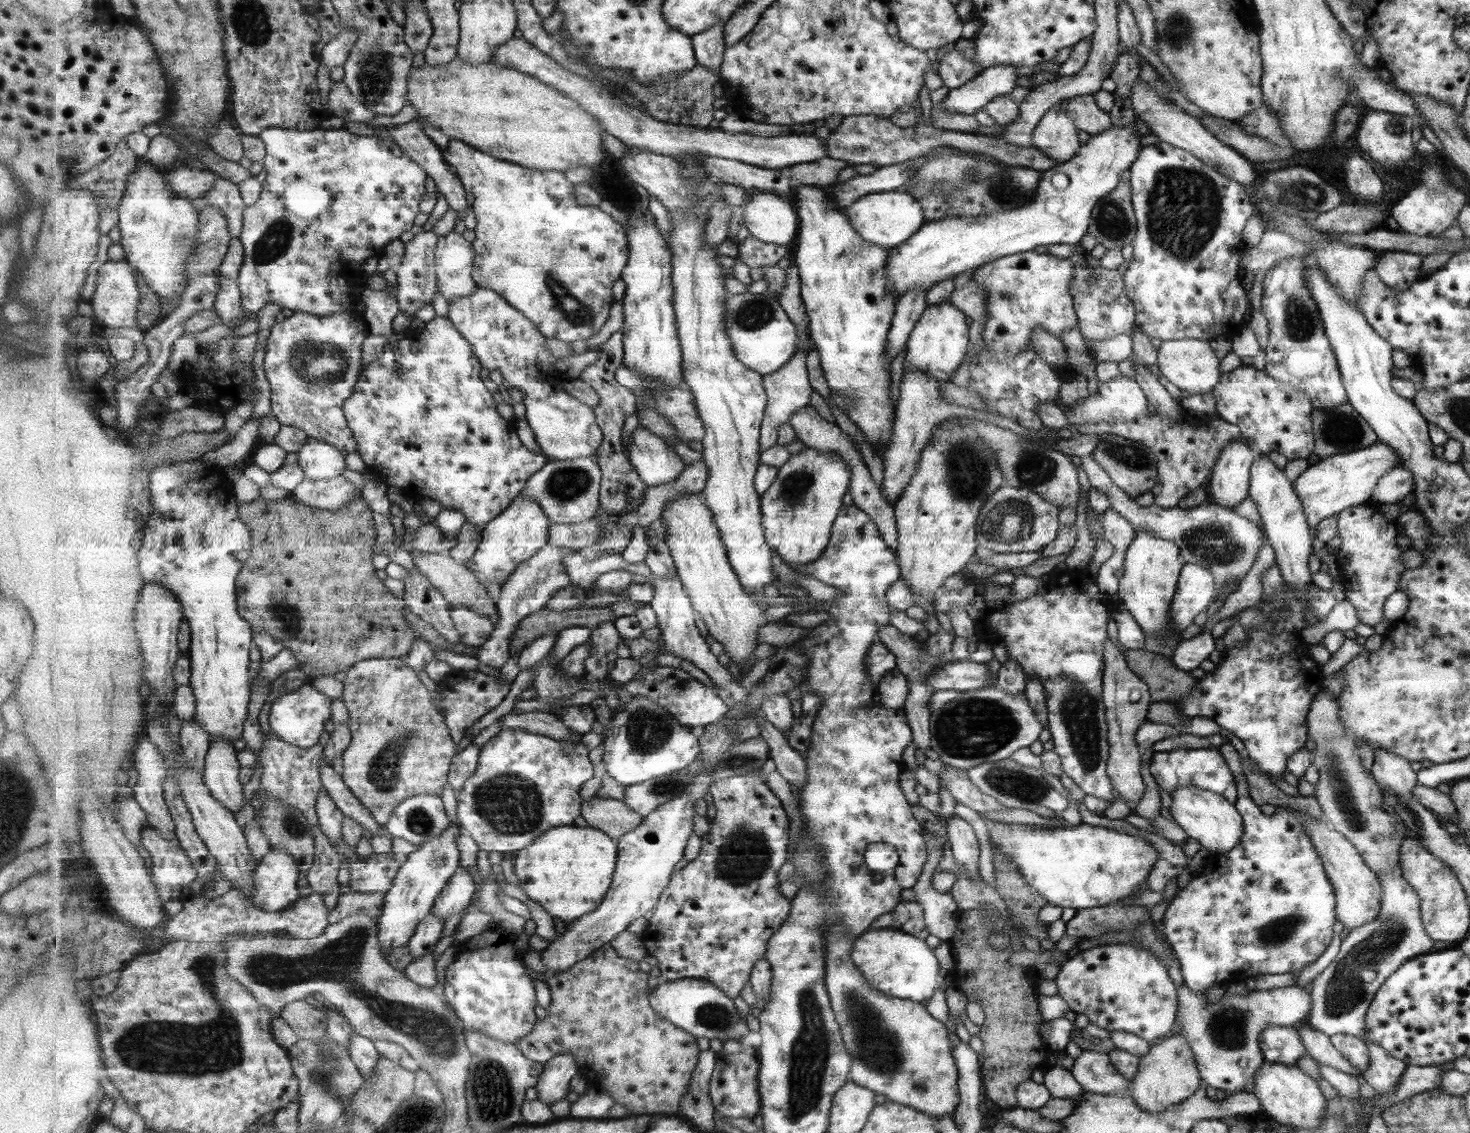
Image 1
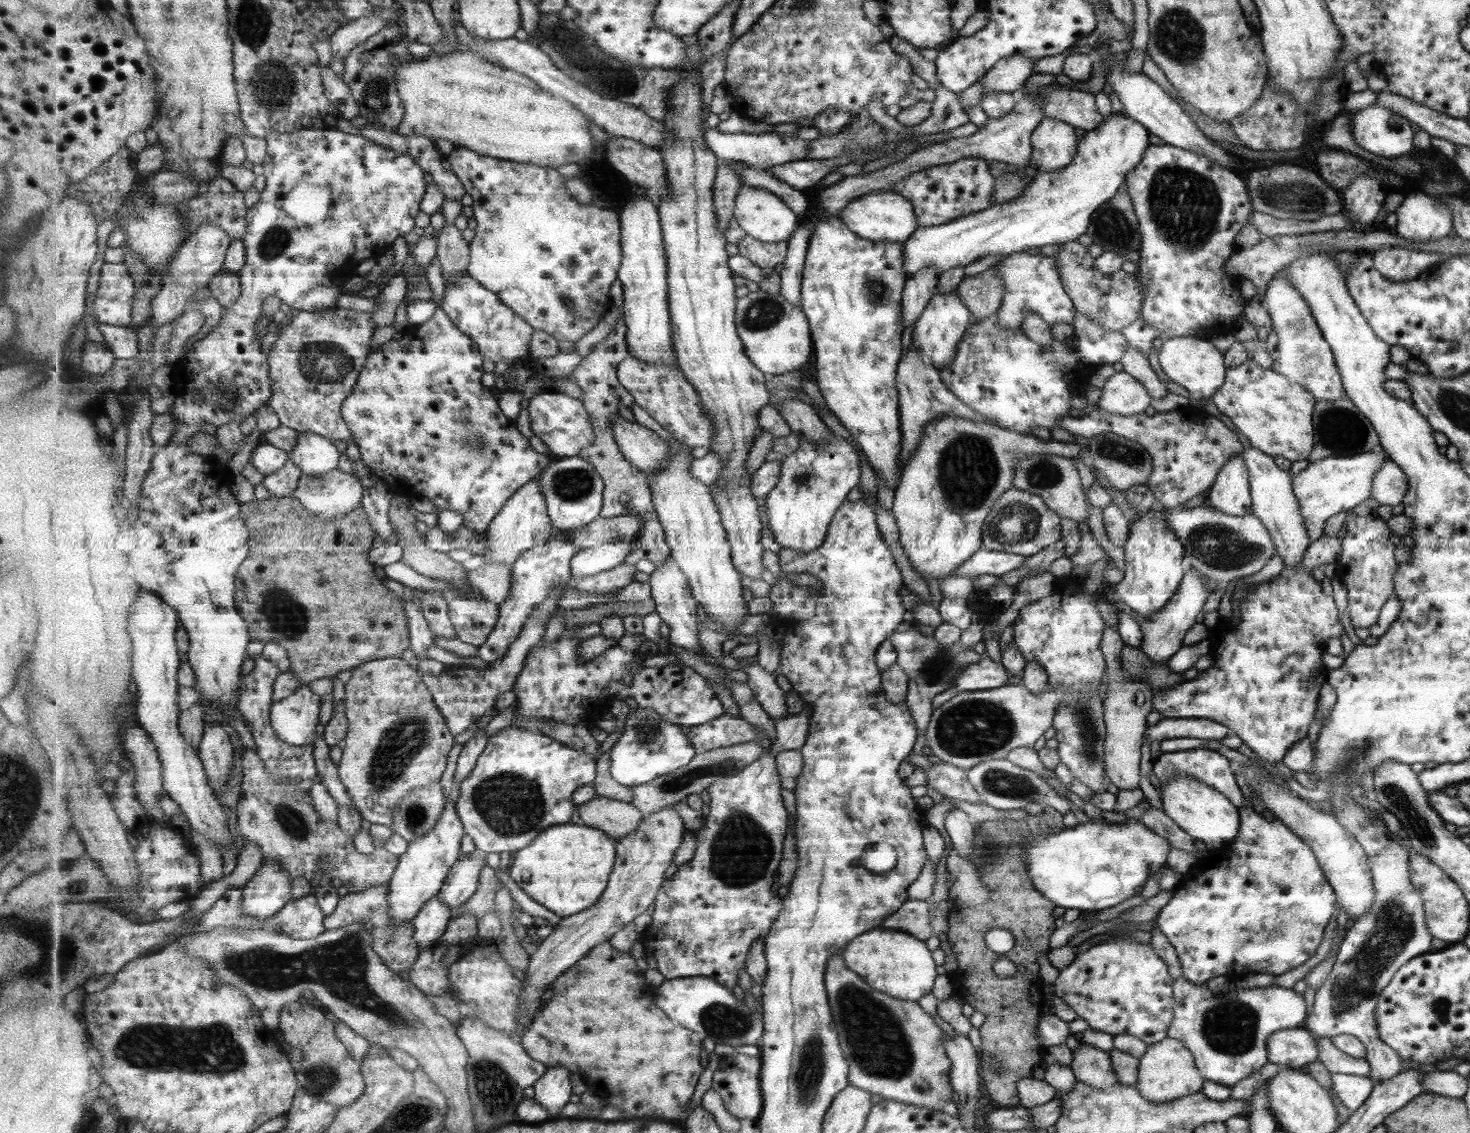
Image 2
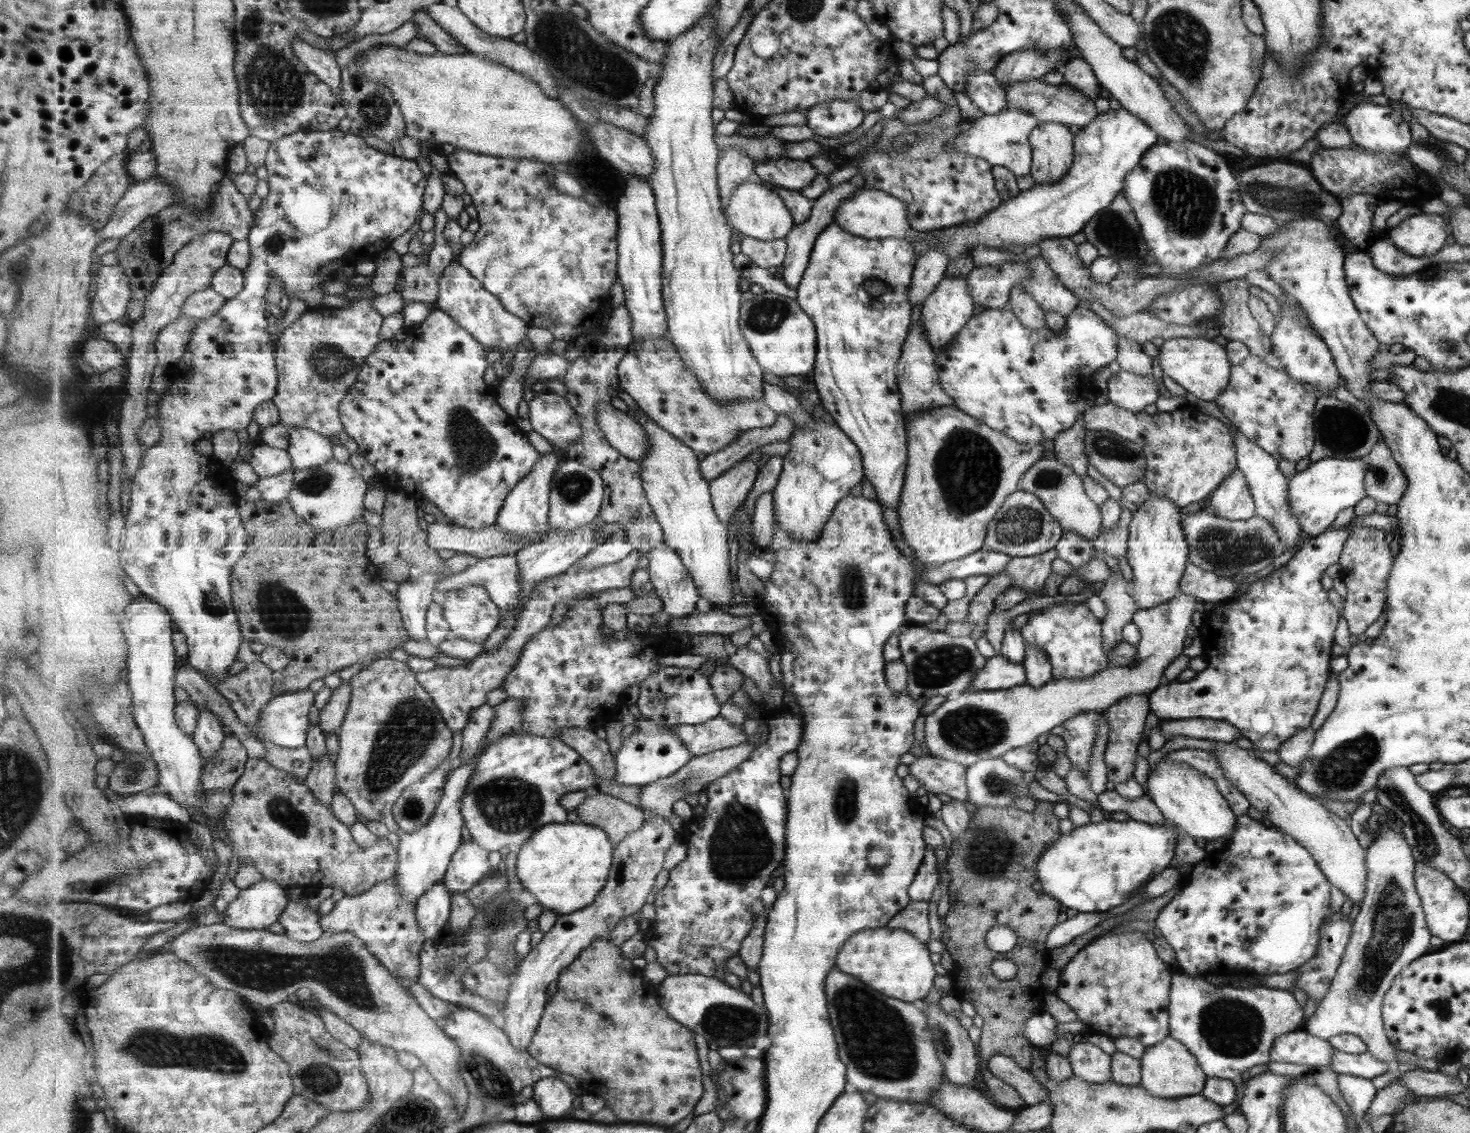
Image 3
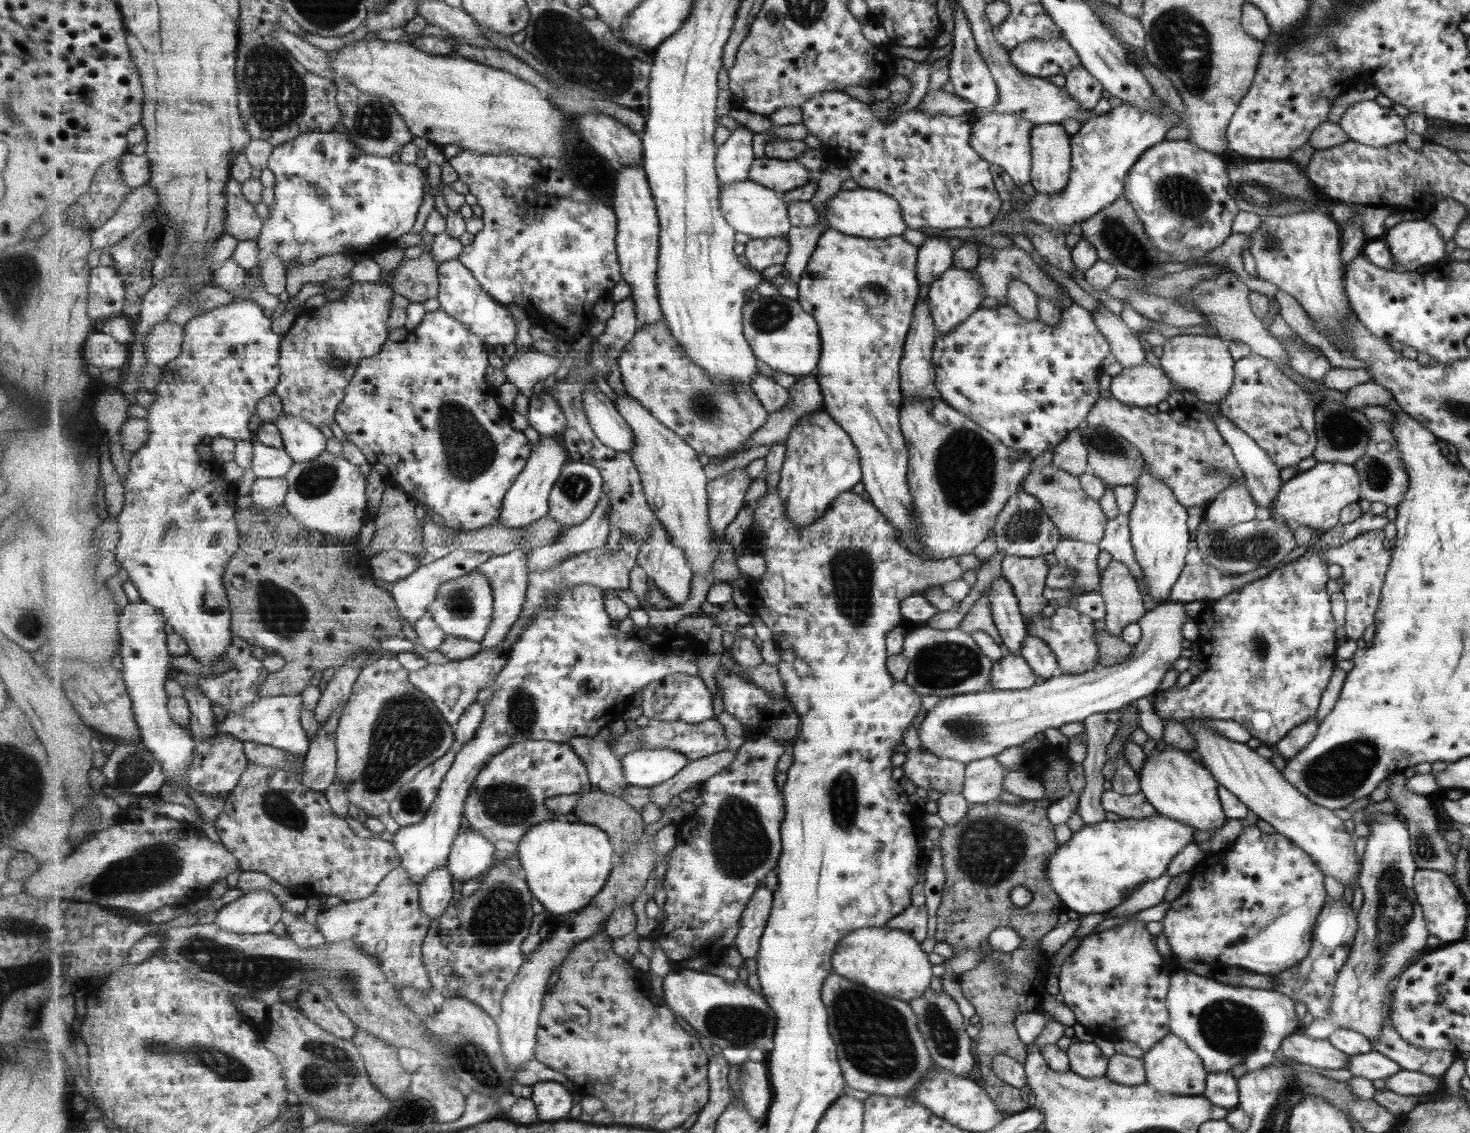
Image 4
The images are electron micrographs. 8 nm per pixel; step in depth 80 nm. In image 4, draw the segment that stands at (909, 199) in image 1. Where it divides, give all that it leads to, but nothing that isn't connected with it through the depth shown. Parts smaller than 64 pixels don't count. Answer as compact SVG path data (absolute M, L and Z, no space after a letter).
M854 189L838 193L826 204L827 222L830 228L835 228L847 236L863 237L866 239L886 239L901 236L906 228L902 220L899 203L886 193L877 189Z

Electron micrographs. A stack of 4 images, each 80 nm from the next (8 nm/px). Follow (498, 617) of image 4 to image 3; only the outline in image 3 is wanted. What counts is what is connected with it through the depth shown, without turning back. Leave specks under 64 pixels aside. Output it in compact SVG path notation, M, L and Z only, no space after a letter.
M515 554L507 556L498 556L497 558L489 557L480 559L475 565L467 567L463 572L455 573L445 577L436 584L434 590L434 600L439 604L444 604L448 599L448 592L450 590L467 588L478 584L484 586L487 592L491 595L491 600L499 605L502 610L502 620L507 615L514 615L514 610L521 600L521 583L520 583L520 568Z

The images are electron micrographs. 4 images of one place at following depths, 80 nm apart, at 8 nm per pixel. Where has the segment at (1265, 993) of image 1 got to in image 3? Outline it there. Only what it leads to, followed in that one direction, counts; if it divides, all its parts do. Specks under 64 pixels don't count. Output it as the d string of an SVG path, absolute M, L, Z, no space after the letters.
M1176 972L1174 976L1172 976L1169 1011L1170 1037L1181 1041L1185 1045L1185 1047L1194 1055L1198 1061L1199 1068L1202 1069L1207 1077L1224 1078L1225 1080L1230 1080L1233 1084L1237 1084L1237 1081L1239 1079L1241 1080L1242 1074L1244 1074L1248 1068L1251 1068L1251 1066L1257 1067L1257 1064L1265 1064L1267 1060L1270 1060L1270 1046L1273 1044L1273 1040L1276 1036L1302 1028L1305 1021L1305 1018L1303 1017L1303 1009L1299 1007L1299 1004L1295 1001L1291 991L1287 991L1286 989L1267 988L1263 985L1247 988L1215 987L1214 985L1207 983L1203 976L1187 976L1181 972Z

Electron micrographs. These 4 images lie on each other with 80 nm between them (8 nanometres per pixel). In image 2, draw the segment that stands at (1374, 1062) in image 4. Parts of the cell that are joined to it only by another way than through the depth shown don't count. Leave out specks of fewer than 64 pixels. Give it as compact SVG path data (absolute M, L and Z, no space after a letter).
M1315 1036L1316 1059L1330 1072L1355 1076L1370 1074L1370 1064L1364 1058L1353 1058L1340 1051L1330 1038Z

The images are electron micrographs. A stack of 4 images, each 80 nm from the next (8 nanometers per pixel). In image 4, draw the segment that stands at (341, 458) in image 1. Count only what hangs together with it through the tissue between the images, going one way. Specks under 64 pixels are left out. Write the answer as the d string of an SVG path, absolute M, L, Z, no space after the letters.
M283 413L276 423L281 429L285 450L295 462L311 462L325 452L327 438L310 421Z

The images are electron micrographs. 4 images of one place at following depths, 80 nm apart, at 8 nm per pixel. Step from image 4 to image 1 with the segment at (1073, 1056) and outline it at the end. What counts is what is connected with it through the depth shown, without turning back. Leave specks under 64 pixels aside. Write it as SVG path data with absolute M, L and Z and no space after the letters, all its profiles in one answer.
M1083 1050L1073 1061L1072 1077L1084 1092L1103 1095L1122 1095L1130 1081L1119 1074L1105 1053Z

